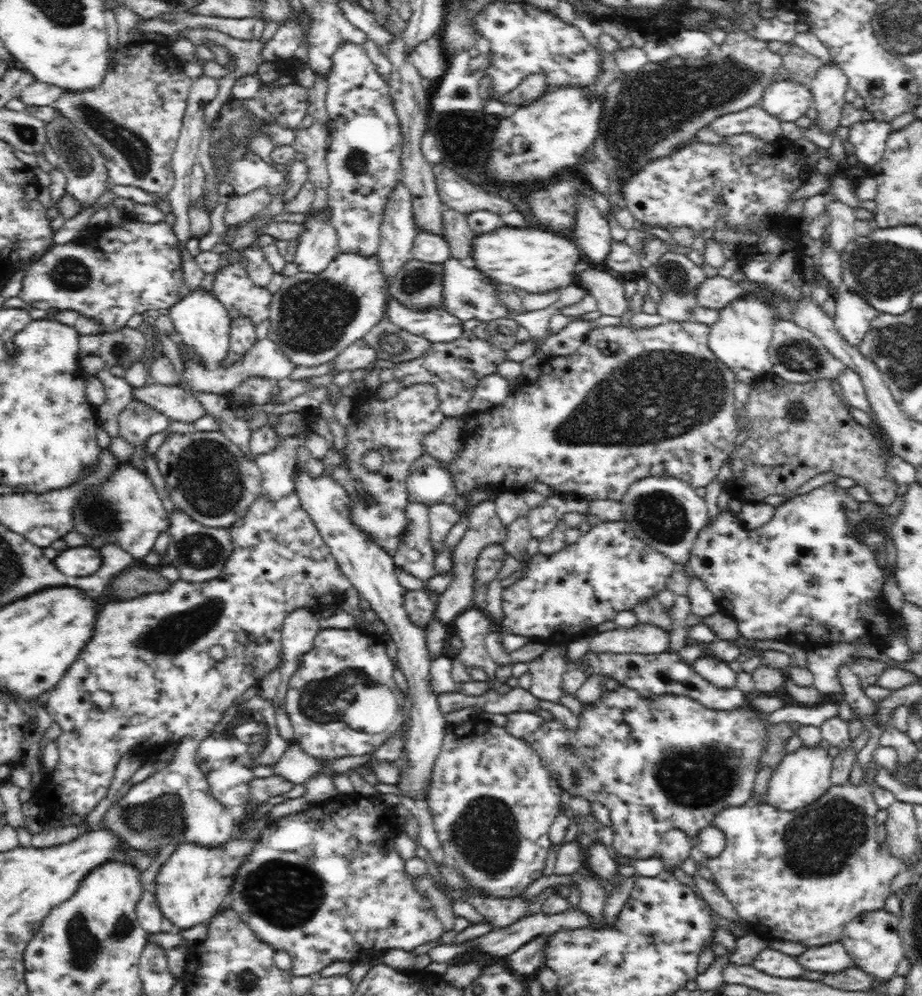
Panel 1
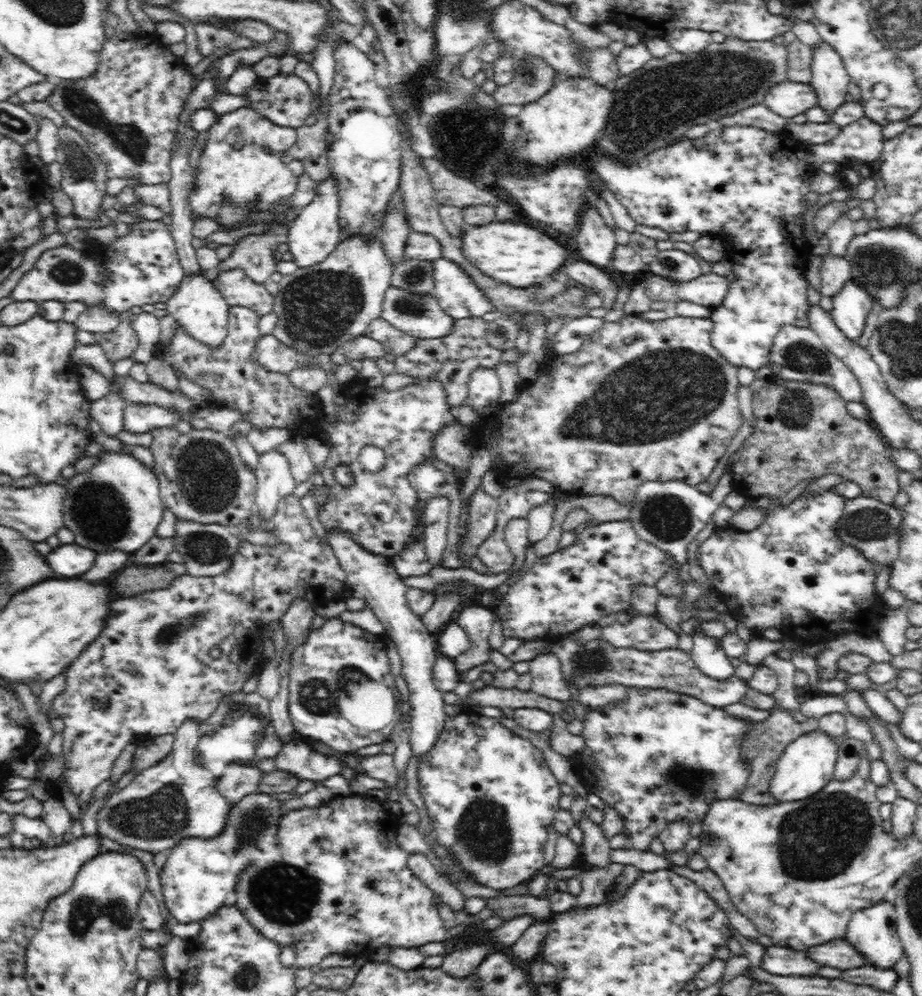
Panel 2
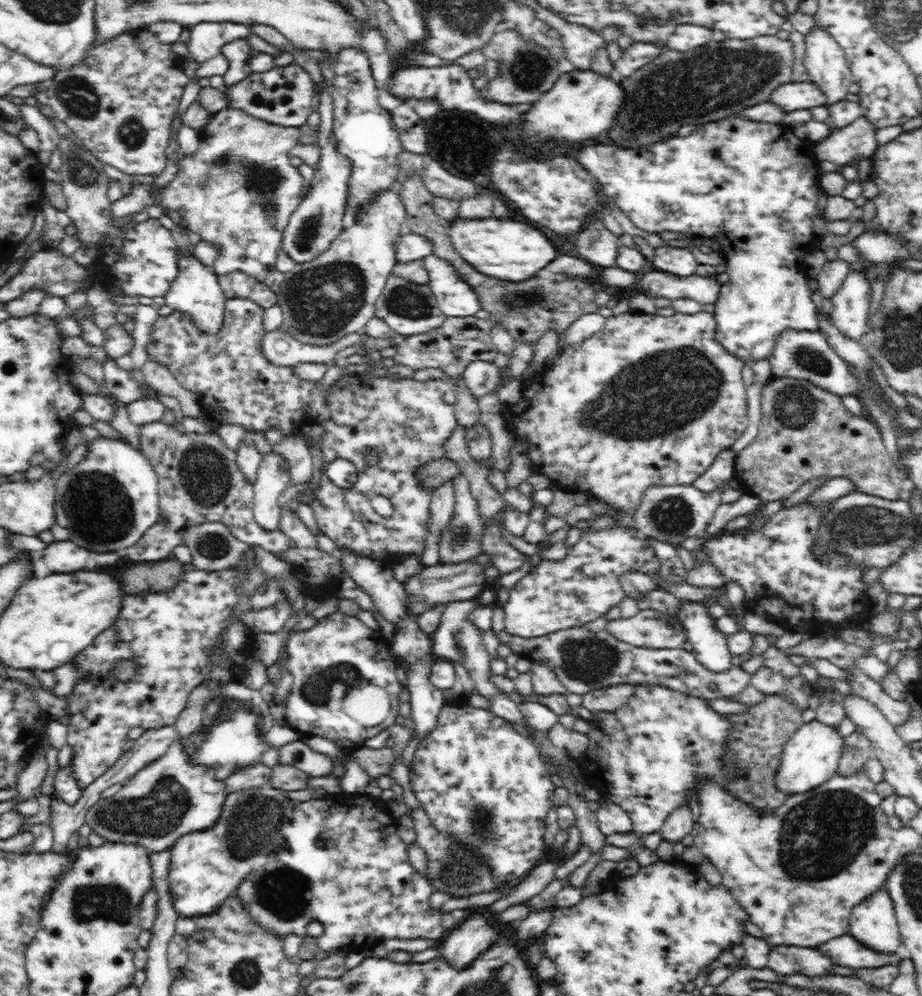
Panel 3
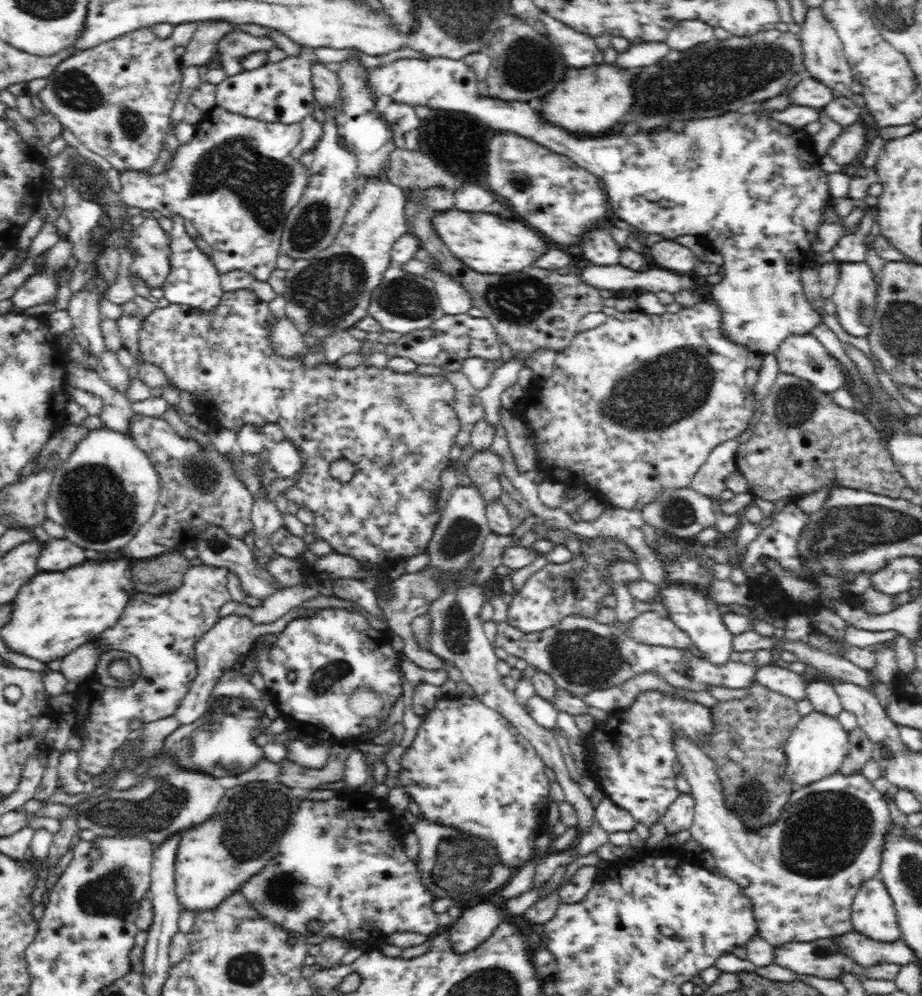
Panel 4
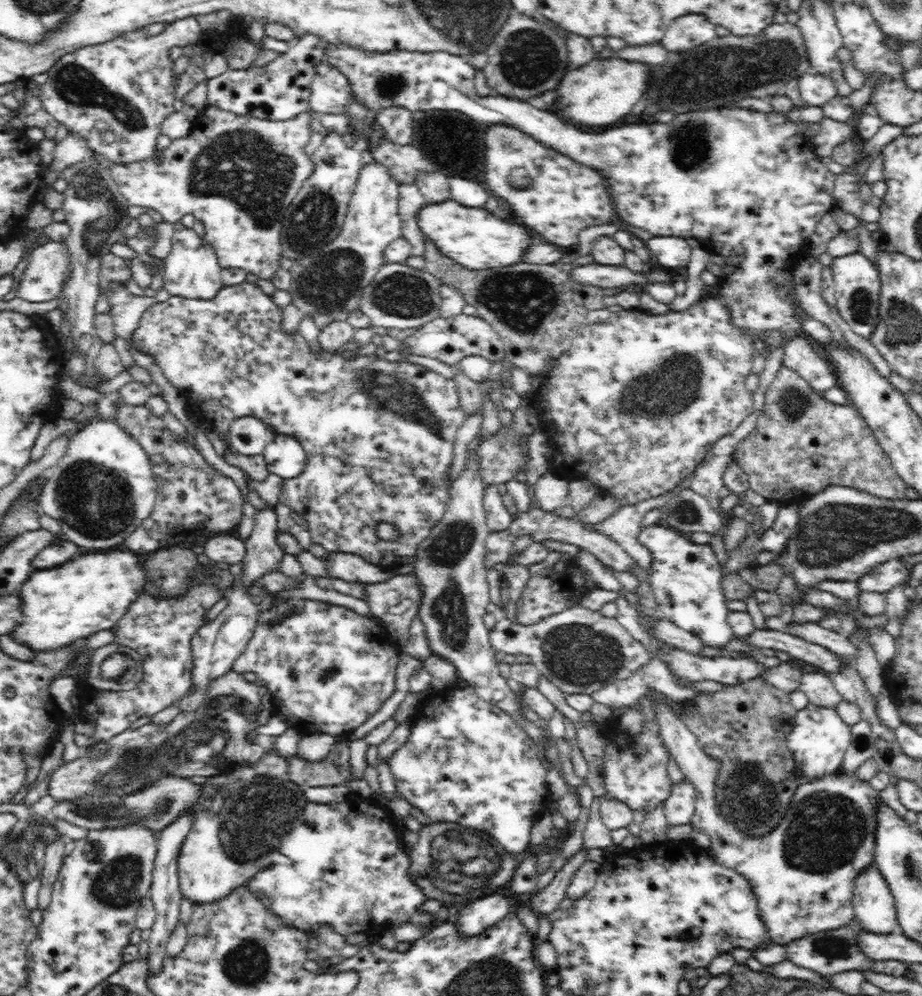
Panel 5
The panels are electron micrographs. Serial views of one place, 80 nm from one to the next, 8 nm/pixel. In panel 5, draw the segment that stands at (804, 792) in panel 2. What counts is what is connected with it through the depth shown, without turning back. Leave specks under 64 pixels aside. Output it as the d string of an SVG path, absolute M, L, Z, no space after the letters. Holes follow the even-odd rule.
M808 703L796 712L793 726L787 734L787 745L793 756L795 775L806 778L822 778L826 775L845 774L841 771L841 764L846 752L852 747L851 726L844 723L836 709L822 708Z

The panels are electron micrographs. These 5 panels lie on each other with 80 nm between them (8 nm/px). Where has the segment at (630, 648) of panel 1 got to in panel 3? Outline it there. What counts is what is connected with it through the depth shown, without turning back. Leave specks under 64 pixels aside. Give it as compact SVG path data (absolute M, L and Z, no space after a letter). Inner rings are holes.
M653 609L640 610L633 618L620 619L613 615L605 626L612 636L640 648L682 648L687 640L684 630L672 627Z

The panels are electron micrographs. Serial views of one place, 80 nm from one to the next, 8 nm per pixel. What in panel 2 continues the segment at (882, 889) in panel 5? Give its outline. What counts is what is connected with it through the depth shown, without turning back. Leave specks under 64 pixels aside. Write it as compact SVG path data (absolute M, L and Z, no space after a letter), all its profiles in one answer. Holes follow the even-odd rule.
M888 898L870 908L862 908L862 910L854 912L848 923L845 938L859 951L870 966L882 970L893 968L903 953L903 944L897 933L894 901Z

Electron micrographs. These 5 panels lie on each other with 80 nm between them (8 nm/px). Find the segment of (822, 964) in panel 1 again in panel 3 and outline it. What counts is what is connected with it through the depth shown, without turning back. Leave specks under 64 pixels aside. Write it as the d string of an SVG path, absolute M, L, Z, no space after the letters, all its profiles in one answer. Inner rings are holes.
M851 934L828 940L826 943L817 945L824 956L832 959L838 966L848 968L881 967L884 965L897 965L904 960L899 955L883 954L864 946Z

